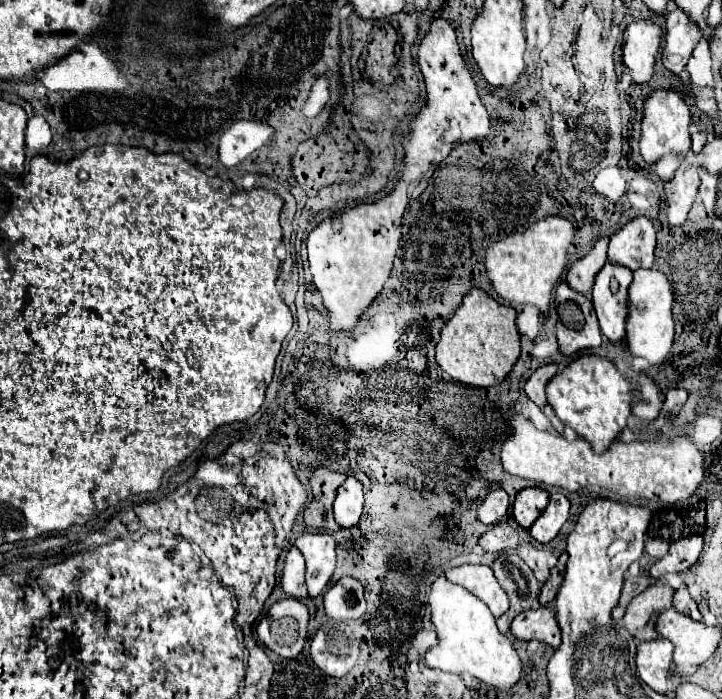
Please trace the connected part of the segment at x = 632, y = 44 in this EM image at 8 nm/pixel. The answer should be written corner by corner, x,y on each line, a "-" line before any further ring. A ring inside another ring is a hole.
637,20
627,26
623,44
623,64
627,66
635,84
645,84
651,80
659,44
661,44
659,26
645,20

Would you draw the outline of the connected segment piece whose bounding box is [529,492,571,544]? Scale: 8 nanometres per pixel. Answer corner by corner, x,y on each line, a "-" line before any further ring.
561,492
551,494
549,506
545,508
543,516
529,528
529,534
541,544
553,540
569,518
569,506
571,506
569,500

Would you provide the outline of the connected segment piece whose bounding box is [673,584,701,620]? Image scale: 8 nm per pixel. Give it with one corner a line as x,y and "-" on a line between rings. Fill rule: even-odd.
681,584
679,590
675,592
673,606
675,606
677,612
681,612
681,614
685,614
685,616
689,616
689,618
693,618
693,620
701,620
701,614
699,614
699,610
697,610
697,604
695,604
693,598
689,596
685,584

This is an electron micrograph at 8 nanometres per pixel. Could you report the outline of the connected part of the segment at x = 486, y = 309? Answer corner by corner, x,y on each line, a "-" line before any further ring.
471,290
463,306
453,314
441,332
437,344
437,364
457,382
477,388
501,384
519,358
519,334
515,326
515,310
497,304
483,290

